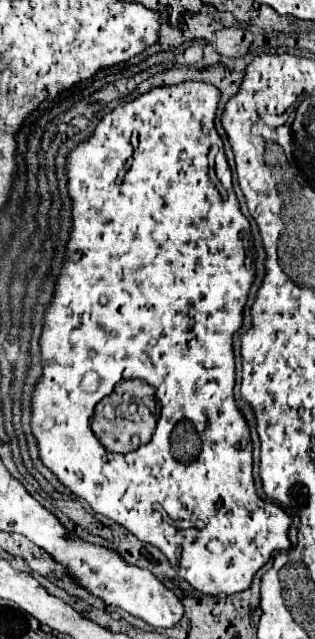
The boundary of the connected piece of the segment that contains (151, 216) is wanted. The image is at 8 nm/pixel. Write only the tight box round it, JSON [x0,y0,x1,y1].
[31,80,293,596]

